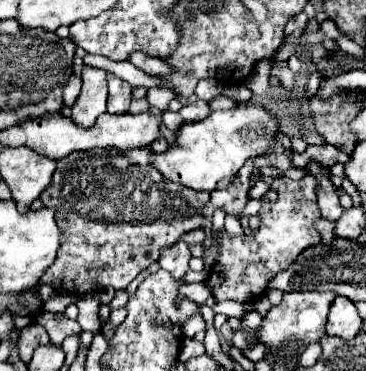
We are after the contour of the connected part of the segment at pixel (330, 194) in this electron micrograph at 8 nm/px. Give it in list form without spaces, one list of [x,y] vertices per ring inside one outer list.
[[[316,160],[308,162],[308,172],[314,174],[318,178],[318,206],[322,212],[322,218],[330,220],[330,222],[338,222],[338,218],[344,214],[344,208],[338,202],[336,196],[336,188],[330,182],[330,178],[320,170],[320,164]]]

